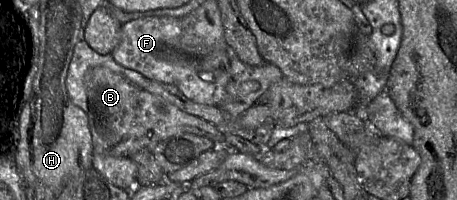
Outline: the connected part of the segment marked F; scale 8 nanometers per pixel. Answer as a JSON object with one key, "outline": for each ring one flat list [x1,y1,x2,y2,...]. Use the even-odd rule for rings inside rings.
{"outline":[[150,16,122,25,122,37,111,55,121,66,145,77,175,85,186,97,203,104,219,105,228,99,226,86,230,80,230,47,208,55,194,55,181,46,181,18]]}

